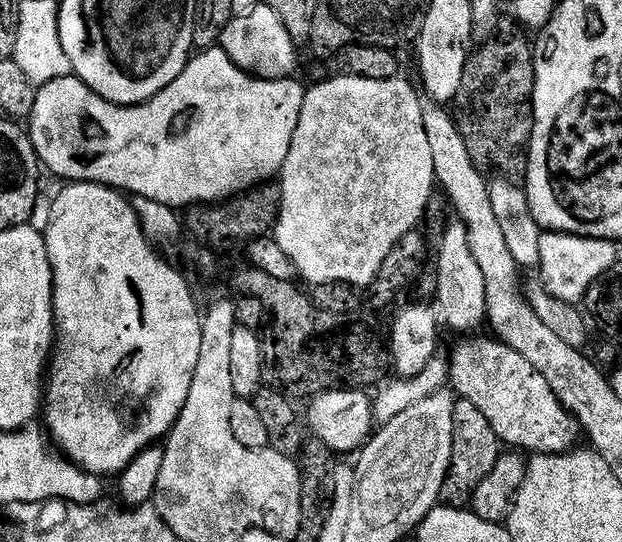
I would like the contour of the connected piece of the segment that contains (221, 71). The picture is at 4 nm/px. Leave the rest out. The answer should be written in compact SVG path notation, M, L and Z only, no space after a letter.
M221 47L214 49L204 49L196 52L188 60L187 65L169 83L169 87L162 89L157 95L153 95L149 100L142 101L140 105L114 105L112 101L106 101L99 97L95 92L77 76L58 77L49 83L38 86L43 92L43 97L36 97L39 107L33 107L30 118L35 121L35 133L39 133L39 143L35 146L35 154L39 156L42 168L63 178L61 180L69 183L78 183L81 181L91 181L94 185L107 185L111 189L117 189L132 198L143 196L145 199L156 200L157 203L165 204L173 210L183 211L188 207L196 205L214 205L222 203L232 197L239 196L240 193L246 193L247 190L256 188L272 179L278 178L283 172L285 158L289 155L289 146L293 143L293 131L297 131L297 119L301 119L301 103L305 85L296 79L286 81L266 81L260 77L253 77L251 74L241 71L225 55Z

